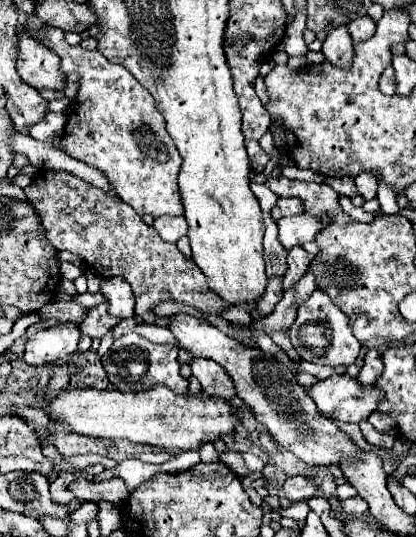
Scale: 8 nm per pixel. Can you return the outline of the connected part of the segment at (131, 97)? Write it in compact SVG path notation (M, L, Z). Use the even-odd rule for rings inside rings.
M19 25L19 31L31 33L39 43L43 43L47 49L55 51L61 57L61 73L63 75L75 73L79 77L77 97L71 101L71 105L65 111L67 125L65 125L63 141L61 141L63 151L69 157L85 161L87 165L93 165L99 171L103 171L107 175L107 179L113 183L117 195L125 203L129 203L139 215L143 215L143 213L149 213L153 217L183 215L183 203L181 203L181 195L179 195L179 187L177 187L177 173L181 167L181 155L179 155L175 143L171 141L169 133L165 131L165 119L157 111L155 101L149 95L149 91L123 65L107 61L99 51L87 51L81 45L71 47L65 41L63 31L57 27L45 25L37 31L31 31L31 27Z

